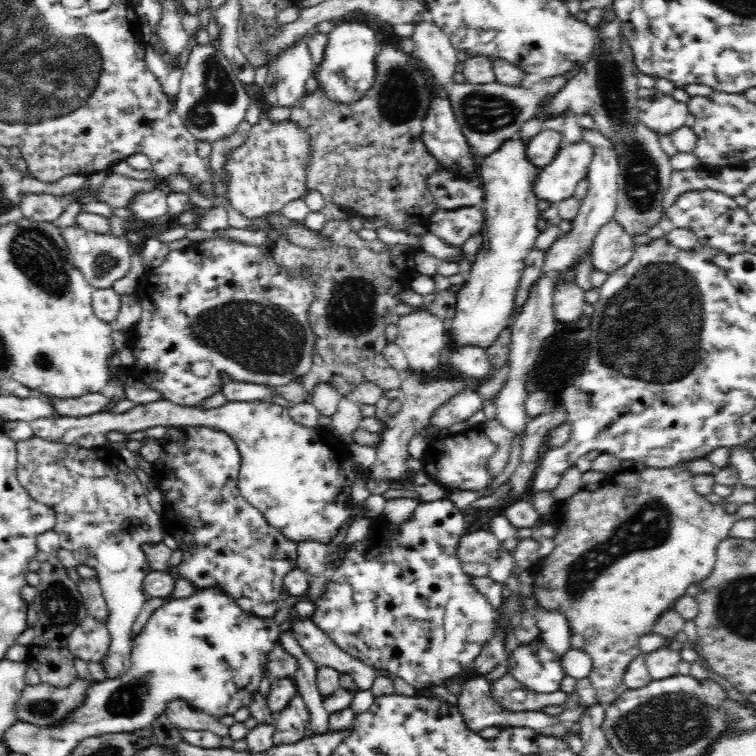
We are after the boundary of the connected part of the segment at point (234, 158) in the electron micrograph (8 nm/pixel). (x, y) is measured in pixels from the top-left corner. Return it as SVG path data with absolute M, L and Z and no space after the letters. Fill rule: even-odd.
M261 110L260 120L252 126L247 141L241 147L232 150L228 160L224 162L224 169L228 175L228 182L225 185L232 208L251 221L262 216L266 217L272 212L278 212L285 204L293 200L304 198L309 189L306 184L305 162L308 160L312 146L310 146L307 132L289 119L271 123L267 115L268 110Z

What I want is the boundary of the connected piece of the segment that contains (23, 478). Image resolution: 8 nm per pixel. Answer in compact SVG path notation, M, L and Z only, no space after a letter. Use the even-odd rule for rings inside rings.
M32 435L28 440L21 440L15 442L17 448L17 479L19 483L26 489L26 492L30 494L33 500L38 503L44 504L49 508L54 509L56 513L56 524L55 532L59 536L59 544L66 550L69 550L74 555L74 558L83 565L92 567L97 572L97 579L99 580L101 591L103 592L103 597L105 598L108 607L108 616L105 625L107 626L109 635L111 636L111 642L108 647L108 652L104 659L101 660L101 664L106 671L106 679L118 678L119 676L125 675L131 665L131 650L133 645L132 640L132 626L144 606L144 602L149 599L149 596L145 593L145 578L146 575L150 574L153 570L150 569L148 565L148 559L146 559L145 546L160 544L163 542L163 538L167 531L167 526L161 515L158 515L150 506L147 494L144 493L142 489L141 480L138 479L136 472L133 468L130 468L125 460L118 455L115 449L108 445L94 447L94 448L84 448L78 447L76 445L58 443L50 440L44 440L43 438Z

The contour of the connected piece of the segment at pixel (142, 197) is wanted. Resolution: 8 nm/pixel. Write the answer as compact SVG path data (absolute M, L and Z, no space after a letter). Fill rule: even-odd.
M165 187L152 189L151 192L138 193L128 203L135 219L148 221L164 217L168 213L168 190Z

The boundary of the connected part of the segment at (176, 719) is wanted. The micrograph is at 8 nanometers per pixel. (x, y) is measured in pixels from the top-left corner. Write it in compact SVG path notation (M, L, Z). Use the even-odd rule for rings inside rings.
M172 700L166 706L168 719L176 729L188 731L208 731L220 737L229 735L229 728L220 723L220 719L191 706L184 700Z

